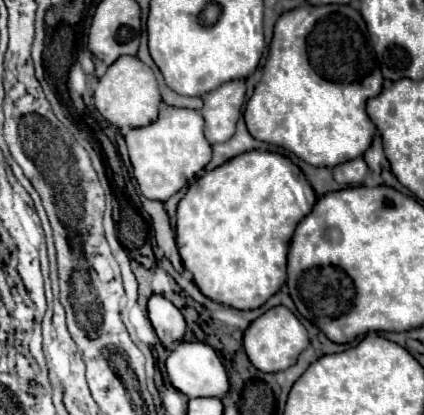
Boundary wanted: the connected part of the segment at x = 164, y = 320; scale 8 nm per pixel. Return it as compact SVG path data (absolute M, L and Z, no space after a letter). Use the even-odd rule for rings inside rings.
M152 294L148 300L148 316L150 322L164 346L168 346L174 340L180 340L186 330L186 322L182 312L164 296Z

